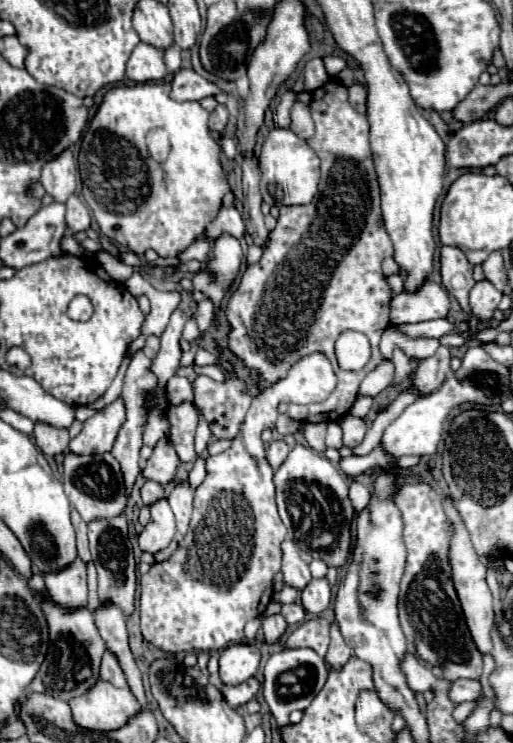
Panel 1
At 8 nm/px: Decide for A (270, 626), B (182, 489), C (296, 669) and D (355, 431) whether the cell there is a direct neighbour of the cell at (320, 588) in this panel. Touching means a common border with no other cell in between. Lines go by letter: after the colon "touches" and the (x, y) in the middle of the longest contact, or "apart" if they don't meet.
A: apart
B: apart
C: apart
D: apart

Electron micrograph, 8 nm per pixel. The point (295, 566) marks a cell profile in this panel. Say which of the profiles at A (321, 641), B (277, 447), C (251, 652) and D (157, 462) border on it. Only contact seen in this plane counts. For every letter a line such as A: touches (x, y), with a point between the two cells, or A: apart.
A: apart
B: apart
C: apart
D: apart

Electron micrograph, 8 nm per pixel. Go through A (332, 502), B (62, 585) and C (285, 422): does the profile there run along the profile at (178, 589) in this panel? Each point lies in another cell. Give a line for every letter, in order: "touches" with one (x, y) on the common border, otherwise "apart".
A: touches (276, 504)
B: apart
C: touches (275, 423)

